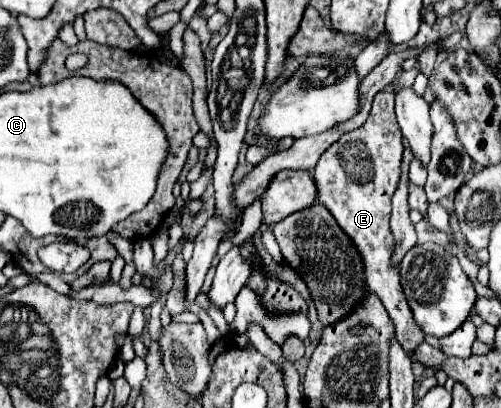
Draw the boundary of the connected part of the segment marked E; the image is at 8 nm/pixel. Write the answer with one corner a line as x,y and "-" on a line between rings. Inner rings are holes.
380,91
374,97
366,123
350,133
344,133
330,149
326,149
326,153
322,153
314,169
314,183
320,189
320,203
334,215
340,229
350,237
362,257
366,283
382,299
390,319
394,321
398,343
402,349
414,351
424,341
424,333
414,323
412,311
400,287
398,269
392,265
394,235
390,231
390,209
400,177
402,151
402,133
394,113
394,93

